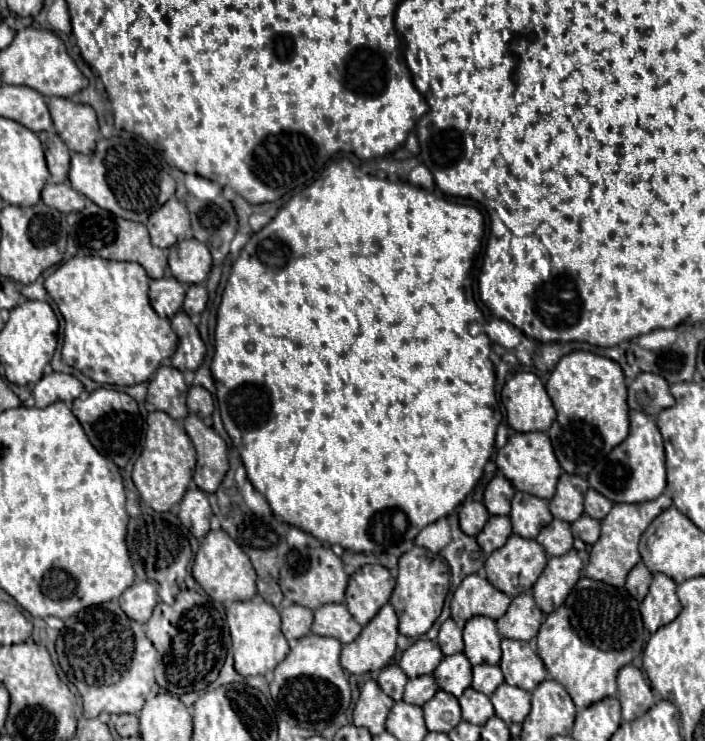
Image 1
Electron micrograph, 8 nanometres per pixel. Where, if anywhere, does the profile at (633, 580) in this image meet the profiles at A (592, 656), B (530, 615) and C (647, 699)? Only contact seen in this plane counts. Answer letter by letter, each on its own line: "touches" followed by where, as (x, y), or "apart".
A: touches (631, 594)
B: apart
C: apart

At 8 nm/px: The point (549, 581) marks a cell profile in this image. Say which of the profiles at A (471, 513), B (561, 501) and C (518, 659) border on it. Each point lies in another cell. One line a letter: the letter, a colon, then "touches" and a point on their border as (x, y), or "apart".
A: apart
B: apart
C: apart

